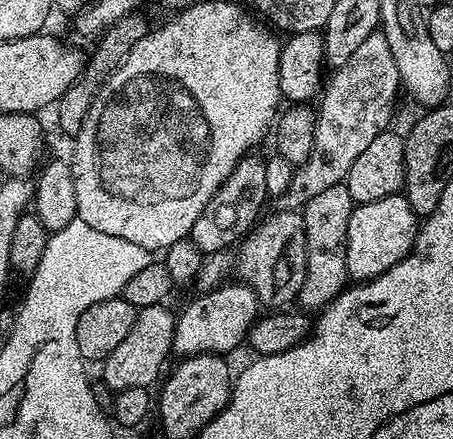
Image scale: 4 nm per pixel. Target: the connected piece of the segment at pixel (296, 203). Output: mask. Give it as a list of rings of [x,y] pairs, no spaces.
[[[383,32],[366,35],[348,62],[338,67],[327,78],[319,98],[320,109],[315,110],[316,126],[310,155],[301,165],[295,166],[290,187],[274,205],[280,211],[303,210],[314,195],[329,187],[344,184],[354,159],[376,136],[385,132],[392,121],[392,108],[396,105],[396,92],[401,92],[400,72],[394,63],[394,51],[386,43]]]

